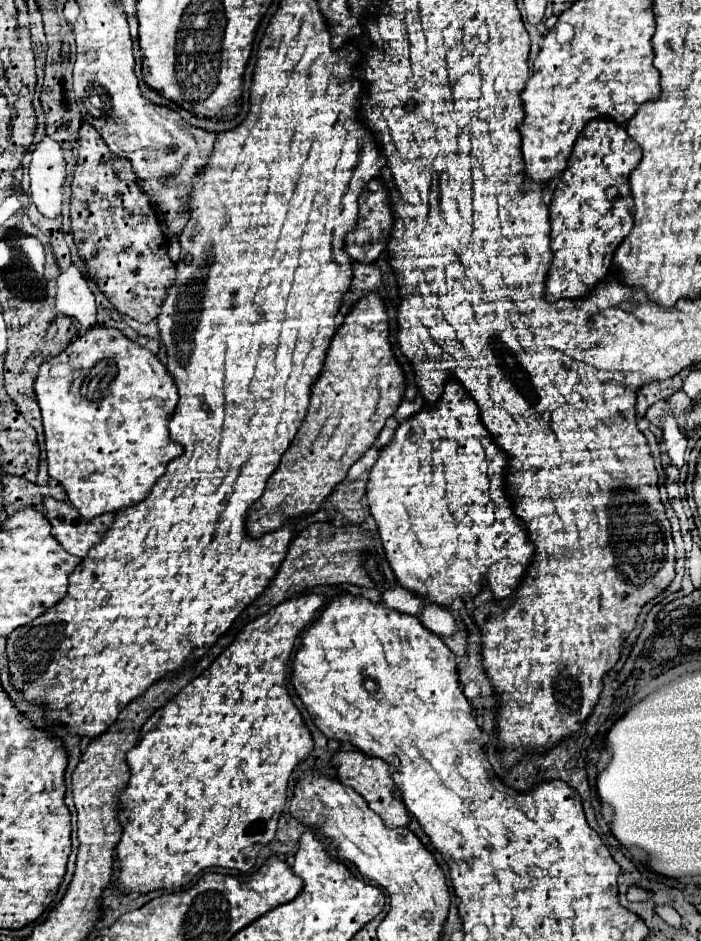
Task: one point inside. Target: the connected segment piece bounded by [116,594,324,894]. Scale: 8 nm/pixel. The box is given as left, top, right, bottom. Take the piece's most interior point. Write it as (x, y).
(208, 779)

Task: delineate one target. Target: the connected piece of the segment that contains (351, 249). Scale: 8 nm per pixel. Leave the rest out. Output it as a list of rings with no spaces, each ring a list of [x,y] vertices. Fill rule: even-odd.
[[[378,178],[370,180],[366,184],[364,192],[366,194],[362,198],[362,204],[358,200],[358,222],[356,222],[356,228],[346,236],[344,250],[346,250],[346,254],[350,256],[352,262],[370,264],[370,262],[376,262],[378,256],[386,250],[386,244],[390,240],[390,232],[392,232],[392,226],[394,226],[394,218],[392,218],[392,212],[390,212],[390,194],[382,188],[382,182]]]

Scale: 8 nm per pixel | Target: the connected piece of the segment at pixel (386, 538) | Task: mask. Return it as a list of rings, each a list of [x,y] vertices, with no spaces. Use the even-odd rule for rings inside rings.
[[[454,380],[446,384],[438,404],[432,408],[424,406],[420,414],[410,416],[396,428],[390,446],[380,450],[380,458],[370,470],[366,498],[378,524],[386,560],[402,588],[442,606],[448,606],[458,596],[476,596],[484,580],[498,600],[510,594],[510,588],[526,572],[534,548],[522,520],[514,516],[510,496],[506,496],[504,472],[504,452],[486,432],[476,402]]]

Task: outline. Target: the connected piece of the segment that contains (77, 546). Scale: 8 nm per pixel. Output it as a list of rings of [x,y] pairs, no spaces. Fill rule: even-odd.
[[[44,498],[44,516],[48,518],[52,536],[60,542],[60,546],[78,558],[84,558],[88,548],[98,544],[114,520],[114,514],[110,512],[84,520],[70,502],[60,502],[54,498]]]

